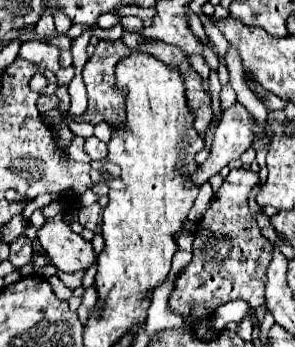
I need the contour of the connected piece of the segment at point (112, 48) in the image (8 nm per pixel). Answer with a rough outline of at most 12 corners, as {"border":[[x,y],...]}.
{"border":[[102,39],[82,77],[88,109],[78,123],[124,125],[114,67],[124,41]]}

